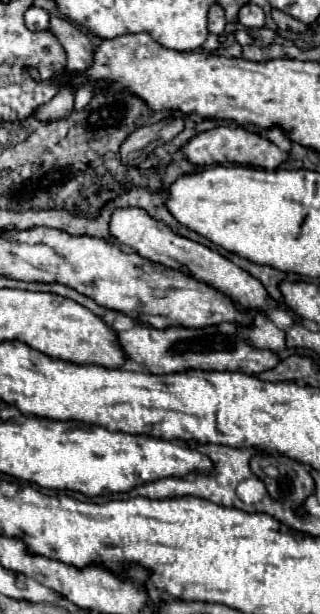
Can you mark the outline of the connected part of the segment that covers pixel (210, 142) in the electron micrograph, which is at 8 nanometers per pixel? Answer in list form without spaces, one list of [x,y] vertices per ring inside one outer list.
[[[214,127],[212,131],[204,131],[192,137],[186,145],[182,145],[182,155],[196,167],[210,167],[210,165],[250,165],[266,171],[274,171],[280,163],[286,161],[288,153],[272,145],[268,139],[260,137],[258,133],[246,131],[242,127]]]

